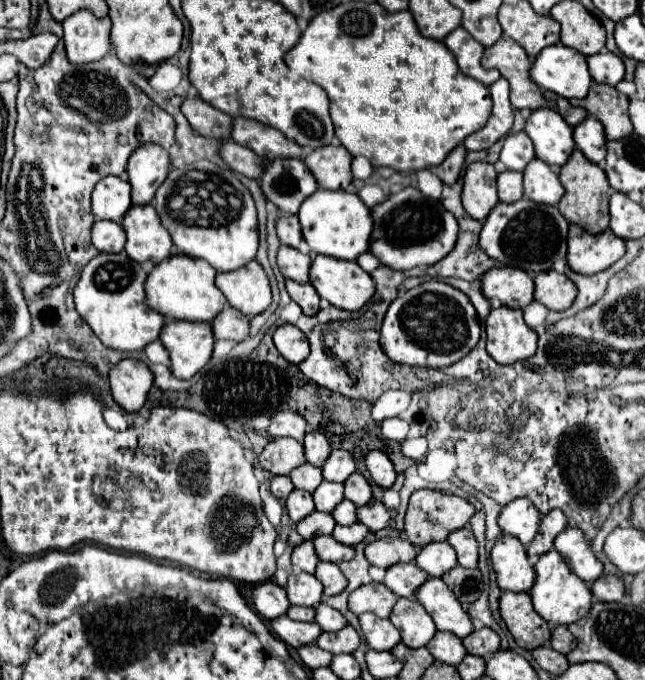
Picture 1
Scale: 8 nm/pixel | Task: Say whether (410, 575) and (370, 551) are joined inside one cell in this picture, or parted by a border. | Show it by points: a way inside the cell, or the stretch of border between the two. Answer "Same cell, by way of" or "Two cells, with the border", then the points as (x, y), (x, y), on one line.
Two cells, with the border (386, 569), (388, 569), (390, 566), (393, 566), (394, 564), (410, 562), (415, 563)

